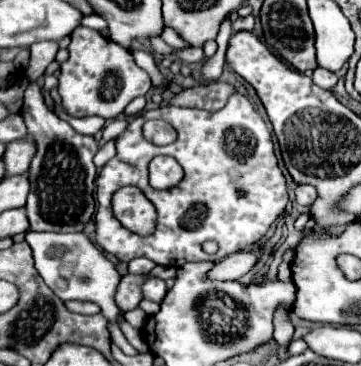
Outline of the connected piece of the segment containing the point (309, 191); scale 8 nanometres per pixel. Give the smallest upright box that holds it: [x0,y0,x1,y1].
[296,186,316,208]

